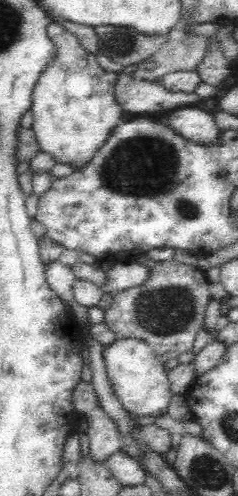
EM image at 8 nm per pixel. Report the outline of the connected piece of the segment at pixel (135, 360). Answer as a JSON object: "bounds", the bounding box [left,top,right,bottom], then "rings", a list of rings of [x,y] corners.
{"bounds":[104,337,172,416],"rings":[[[120,337],[107,346],[104,353],[106,369],[114,391],[122,405],[136,416],[161,416],[172,401],[171,383],[164,363],[156,359],[153,349],[142,340]]]}

